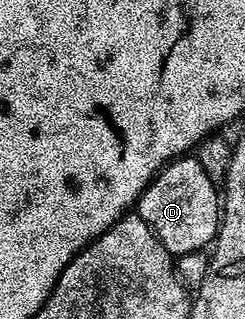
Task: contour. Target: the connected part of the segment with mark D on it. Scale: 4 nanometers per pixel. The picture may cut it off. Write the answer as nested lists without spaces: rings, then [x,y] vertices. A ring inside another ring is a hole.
[[[186,154],[161,167],[157,177],[137,199],[135,215],[151,226],[155,238],[159,238],[170,256],[176,258],[208,249],[212,245],[221,227],[223,204],[219,199],[218,185],[207,176],[196,155]]]

